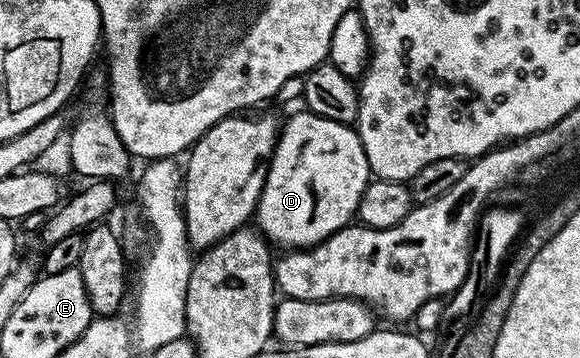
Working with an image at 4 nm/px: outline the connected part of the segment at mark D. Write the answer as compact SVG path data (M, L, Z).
M309 111L301 112L292 114L286 125L284 121L281 126L278 144L274 146L274 154L266 170L266 185L262 189L254 216L259 232L269 242L279 241L282 245L290 245L286 247L294 246L298 249L318 245L331 234L351 224L366 186L372 180L370 164L362 140L358 138L357 128L324 119Z

